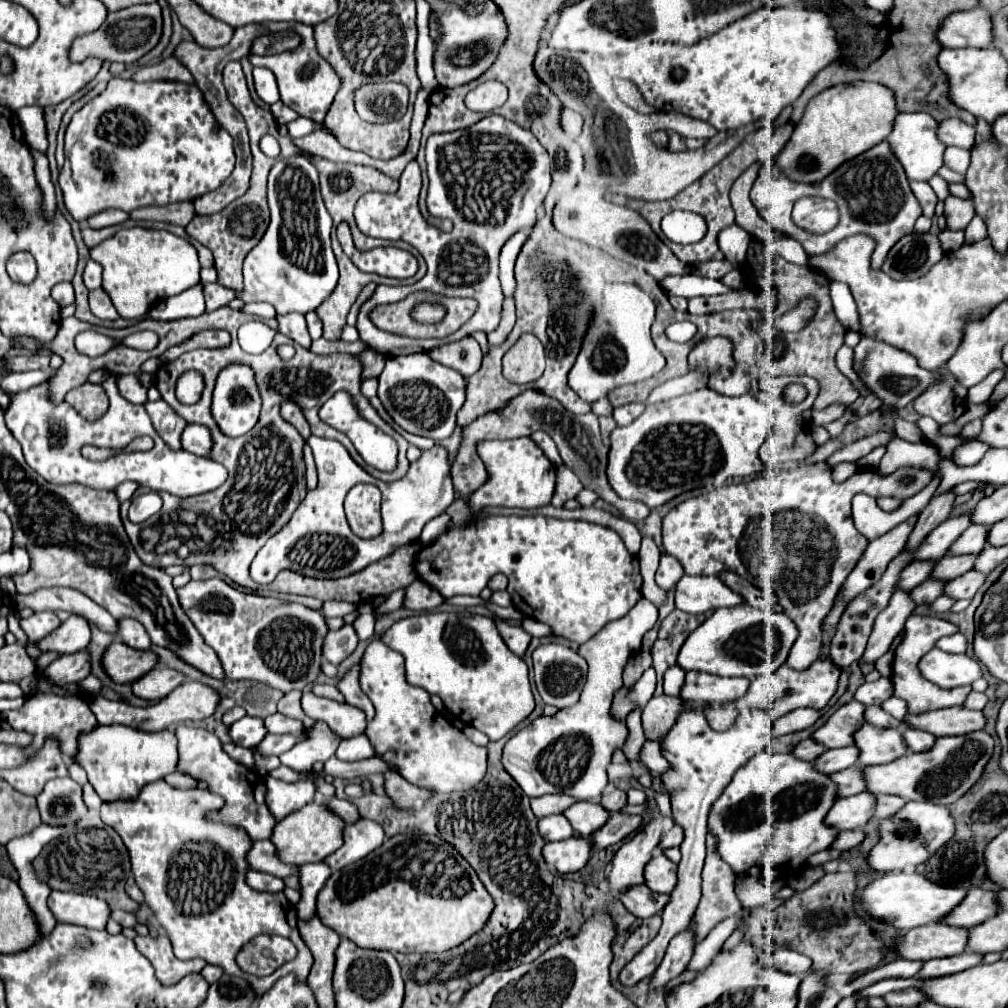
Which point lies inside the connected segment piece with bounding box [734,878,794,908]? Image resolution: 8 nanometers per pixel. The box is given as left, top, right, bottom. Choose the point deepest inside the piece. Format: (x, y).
(750, 893)

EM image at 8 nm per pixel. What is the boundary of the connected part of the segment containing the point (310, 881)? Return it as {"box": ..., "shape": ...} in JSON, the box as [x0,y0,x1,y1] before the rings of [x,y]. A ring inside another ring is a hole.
{"box":[296,862,332,922],"shape":[[[312,862],[304,864],[298,870],[298,882],[300,882],[300,902],[296,904],[298,918],[302,922],[308,922],[316,914],[316,894],[328,880],[332,870],[324,862]]]}

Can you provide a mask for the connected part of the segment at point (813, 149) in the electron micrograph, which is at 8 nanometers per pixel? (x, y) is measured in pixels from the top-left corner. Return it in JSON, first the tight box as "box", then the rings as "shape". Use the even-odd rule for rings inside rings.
{"box":[776,82,896,182],"shape":[[[852,82],[838,84],[816,94],[782,152],[776,156],[776,166],[790,178],[798,182],[820,182],[842,162],[870,150],[880,144],[892,130],[892,120],[896,116],[894,94],[874,82]],[[810,156],[816,166],[812,170],[802,168],[802,158]]]}

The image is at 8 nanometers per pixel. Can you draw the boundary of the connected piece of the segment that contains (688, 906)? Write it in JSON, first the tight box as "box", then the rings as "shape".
{"box":[620,702,772,986],"shape":[[[686,702],[686,710],[678,714],[676,724],[668,730],[668,734],[662,740],[662,756],[670,762],[670,768],[662,774],[662,782],[670,794],[672,804],[672,822],[682,826],[686,832],[686,838],[682,840],[680,852],[682,860],[678,864],[678,886],[670,894],[670,902],[666,904],[666,910],[662,912],[662,928],[658,936],[644,946],[636,958],[630,960],[620,972],[620,982],[624,986],[634,986],[642,978],[648,978],[656,966],[660,964],[664,950],[668,942],[686,930],[686,926],[692,920],[692,914],[700,902],[700,872],[706,858],[706,814],[712,802],[722,794],[726,784],[730,784],[730,778],[738,770],[738,766],[744,766],[754,754],[762,752],[770,744],[770,726],[772,726],[772,714],[770,710],[744,710],[738,714],[734,726],[724,732],[716,732],[706,722],[706,706],[702,702]]]}

